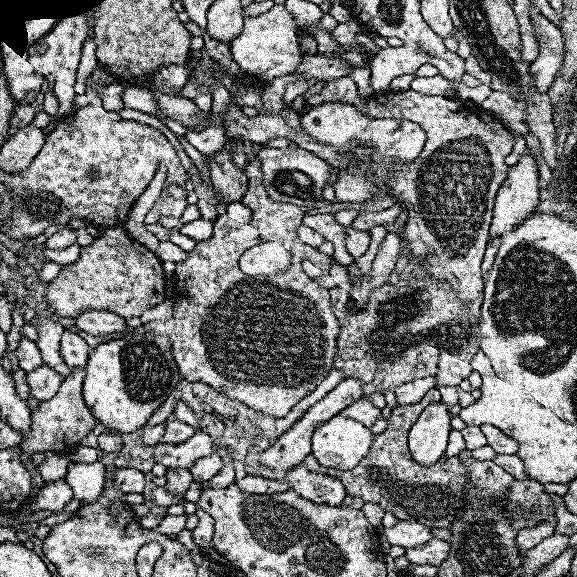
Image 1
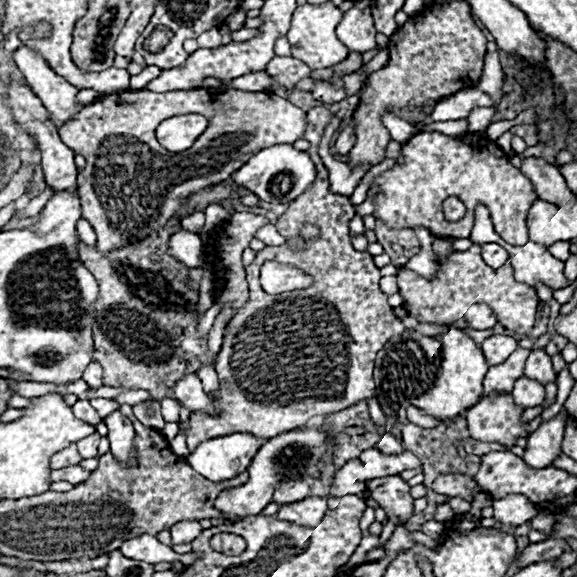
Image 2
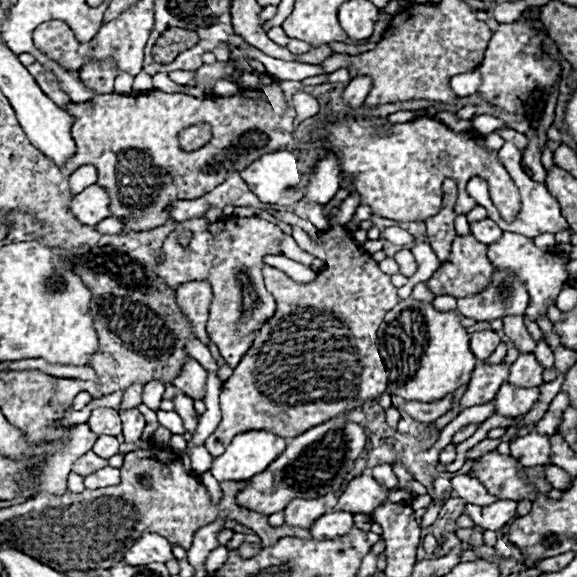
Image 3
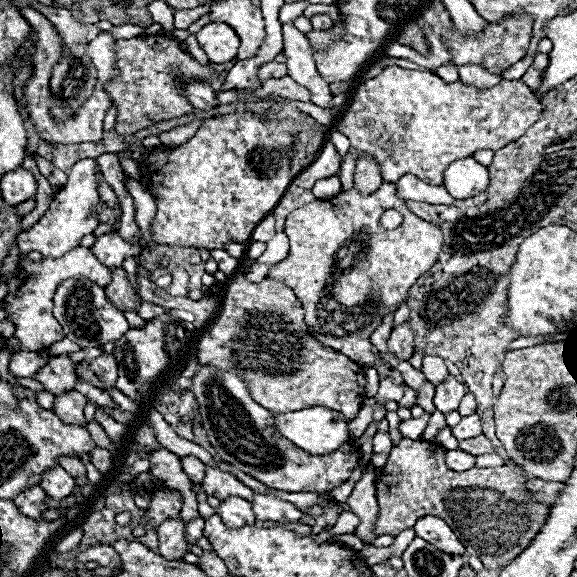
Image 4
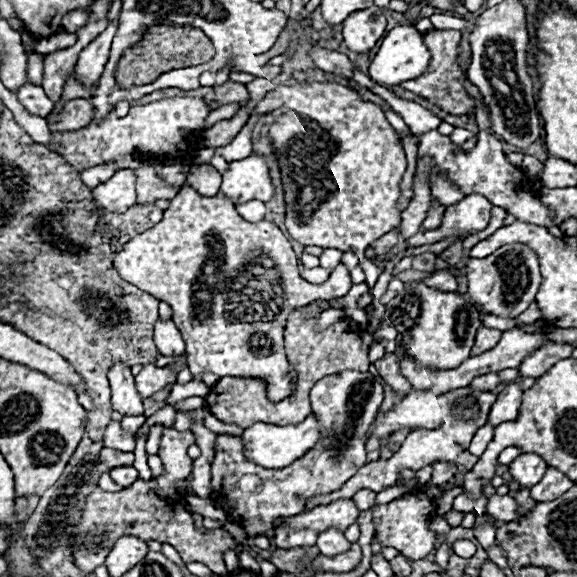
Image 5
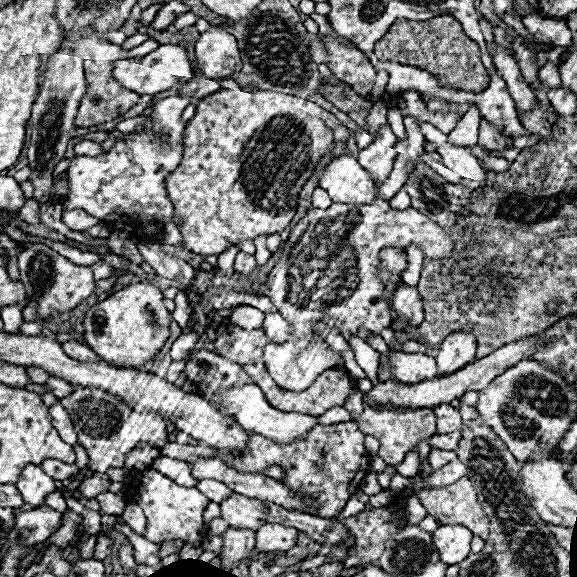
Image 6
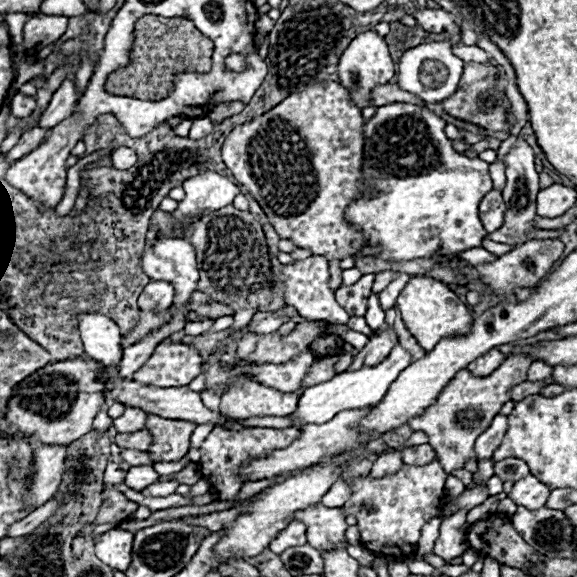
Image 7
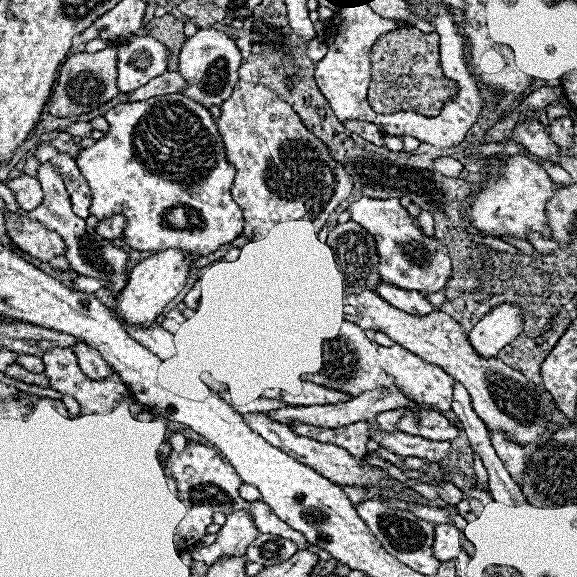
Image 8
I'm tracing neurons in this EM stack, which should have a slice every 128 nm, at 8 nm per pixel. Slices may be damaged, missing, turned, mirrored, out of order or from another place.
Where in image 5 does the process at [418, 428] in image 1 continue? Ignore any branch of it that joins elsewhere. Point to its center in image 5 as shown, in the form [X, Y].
[125, 399]

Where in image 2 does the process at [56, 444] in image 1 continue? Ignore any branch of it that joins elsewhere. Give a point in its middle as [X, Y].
[497, 419]

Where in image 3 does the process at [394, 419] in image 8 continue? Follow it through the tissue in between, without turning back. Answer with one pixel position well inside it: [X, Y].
[76, 534]

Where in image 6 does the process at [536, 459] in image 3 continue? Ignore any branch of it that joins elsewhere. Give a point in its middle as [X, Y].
[36, 485]

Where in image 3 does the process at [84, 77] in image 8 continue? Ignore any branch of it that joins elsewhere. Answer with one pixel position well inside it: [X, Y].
[424, 46]

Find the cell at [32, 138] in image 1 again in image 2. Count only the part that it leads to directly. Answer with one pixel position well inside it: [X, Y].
[550, 186]

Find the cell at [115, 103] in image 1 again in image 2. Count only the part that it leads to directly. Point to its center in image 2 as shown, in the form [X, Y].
[479, 118]

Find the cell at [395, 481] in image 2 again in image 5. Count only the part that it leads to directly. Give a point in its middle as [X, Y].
[401, 568]

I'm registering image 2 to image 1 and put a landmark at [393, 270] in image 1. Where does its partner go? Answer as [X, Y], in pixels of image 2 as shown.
[189, 269]

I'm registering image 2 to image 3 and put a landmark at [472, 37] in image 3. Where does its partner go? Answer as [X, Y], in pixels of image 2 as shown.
[473, 58]

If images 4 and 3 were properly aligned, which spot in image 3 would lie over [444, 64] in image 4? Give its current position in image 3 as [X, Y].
[127, 86]

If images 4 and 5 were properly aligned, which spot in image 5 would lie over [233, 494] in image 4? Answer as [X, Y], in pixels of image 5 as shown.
[339, 513]

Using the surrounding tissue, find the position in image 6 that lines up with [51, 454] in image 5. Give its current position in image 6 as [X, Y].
[521, 440]

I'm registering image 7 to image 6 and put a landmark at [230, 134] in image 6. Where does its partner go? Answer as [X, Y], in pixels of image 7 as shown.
[336, 136]

